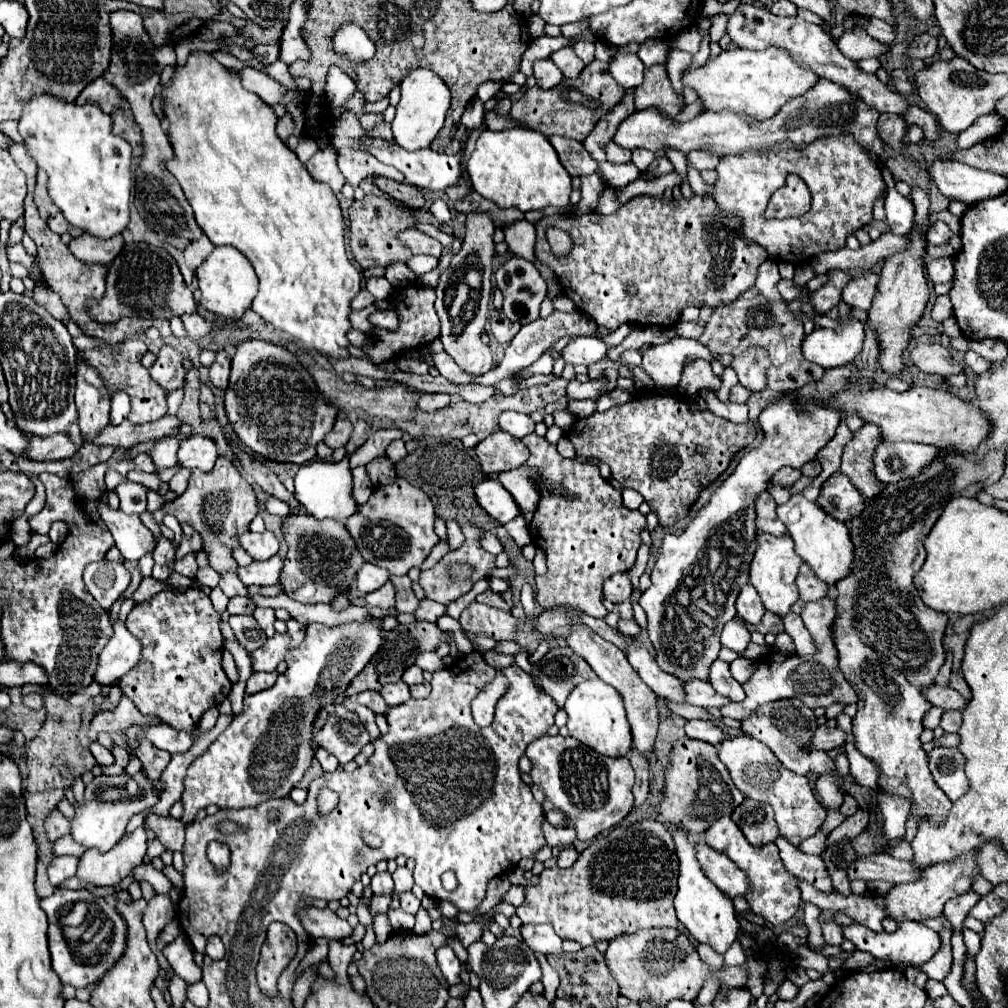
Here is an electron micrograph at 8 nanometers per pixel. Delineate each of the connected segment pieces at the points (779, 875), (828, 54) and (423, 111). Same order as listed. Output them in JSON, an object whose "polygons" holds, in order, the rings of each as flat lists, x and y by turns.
{"polygons":[[[722,816,706,830,706,844,710,848,714,848,716,852,726,854,730,860,736,862,736,866,742,872,746,872,746,876,750,878,750,894,746,894,746,900,748,900,754,914,764,916,772,924,782,924,796,914,796,910,800,906,798,878,790,876,786,872,786,868,778,856,778,846,774,842,754,848,746,842,746,838,742,836,742,832,734,824,734,820,730,820,730,816,728,818]],[[740,4,736,8,736,12,730,14,726,34,732,38,732,44,738,48,748,48,748,50,764,50,768,46,786,48,796,60,800,60,804,66,812,68,820,78,832,80,840,86,846,86,850,92,864,98,866,104,870,104,878,112,904,116,908,106,910,106,910,102,904,96,900,96,898,92,894,92,892,86,882,84,876,76,860,72,856,62,846,58,838,50,834,38,828,32,824,32,822,26,810,24,798,16,774,16,768,8,760,8,754,4]],[[416,68,400,82,400,90,402,90,402,96,400,96,400,102,396,106,396,118,392,122,392,132,394,132,396,142,404,150,430,148,432,140,442,130,446,112,450,108,450,90,448,90,448,86,432,70]]]}

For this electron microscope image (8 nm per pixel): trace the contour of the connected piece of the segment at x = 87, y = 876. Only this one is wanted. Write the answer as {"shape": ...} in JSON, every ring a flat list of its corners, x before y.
{"shape":[[136,828,130,836,124,836,110,852,86,850,80,856,76,876,92,886,116,886,126,874,140,866,146,856,146,832]]}

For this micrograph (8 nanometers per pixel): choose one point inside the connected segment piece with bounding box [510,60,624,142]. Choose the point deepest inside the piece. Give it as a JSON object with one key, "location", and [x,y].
{"location":[571,109]}

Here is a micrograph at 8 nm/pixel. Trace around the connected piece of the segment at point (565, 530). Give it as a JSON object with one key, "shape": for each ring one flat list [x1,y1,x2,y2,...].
{"shape":[[530,434,522,442,530,448,526,464,542,470,542,498,530,522,530,536,548,558,548,572,536,576,536,602,542,608,576,604,586,614,604,618,608,610,602,604,602,582,634,566,646,518,638,510,628,510,622,504,620,490,612,488,596,466,562,458,556,446,538,434]]}

